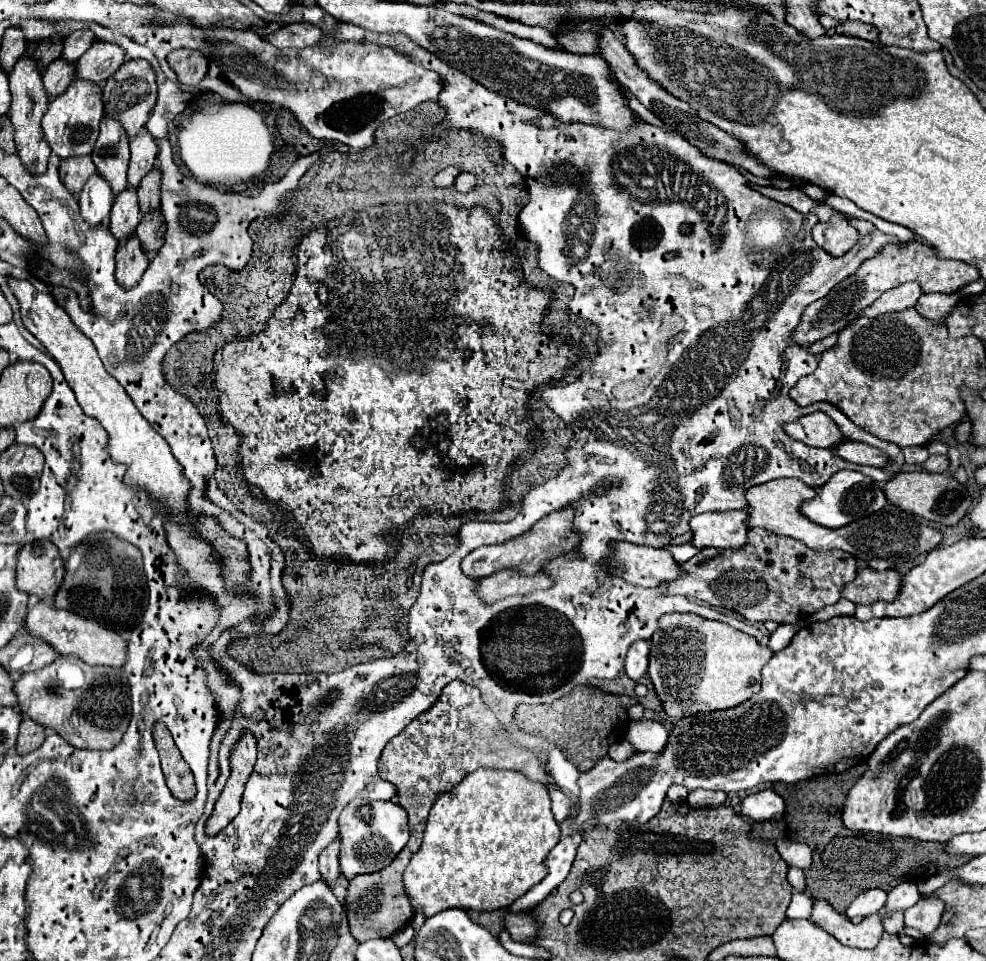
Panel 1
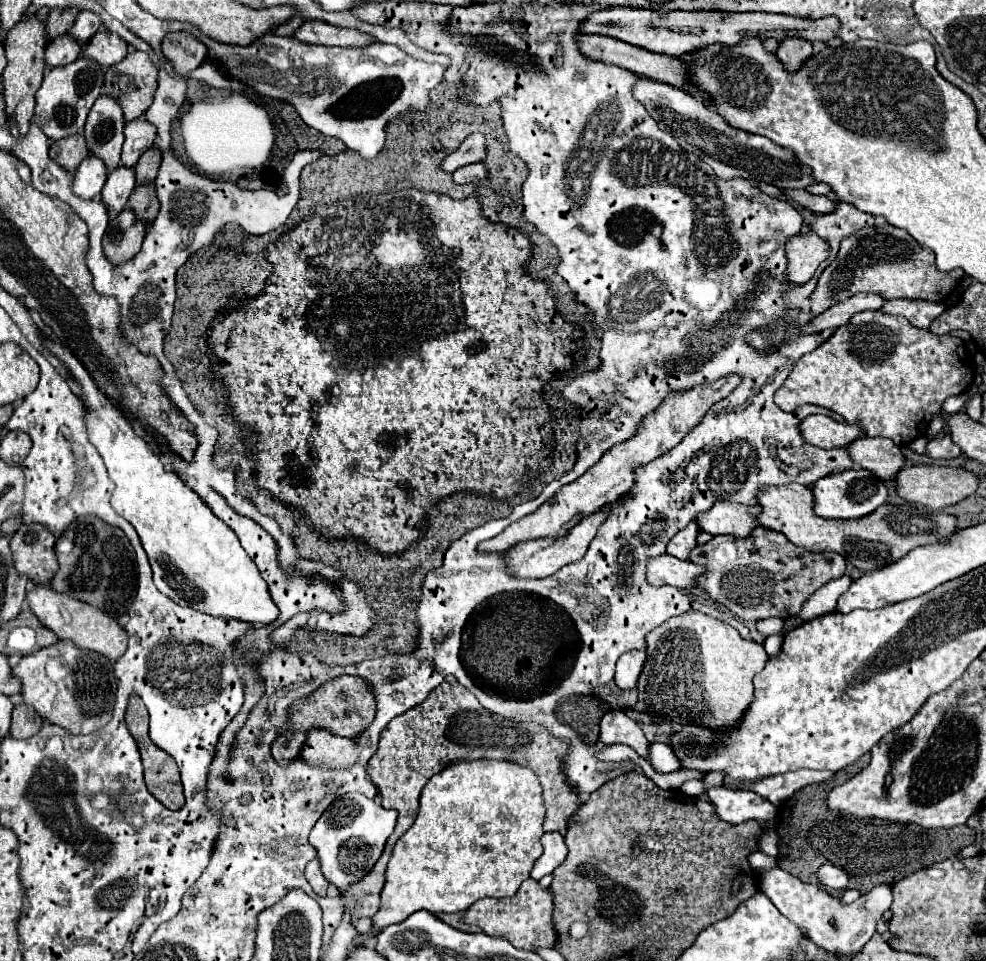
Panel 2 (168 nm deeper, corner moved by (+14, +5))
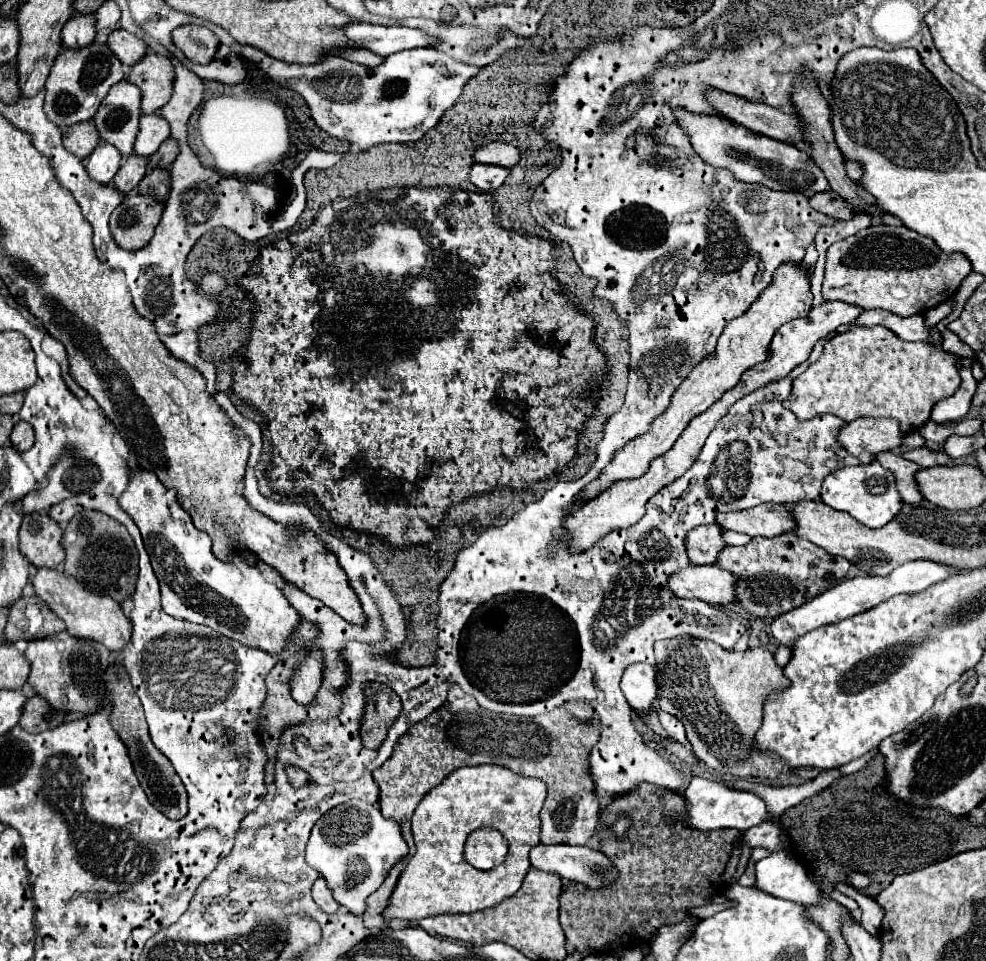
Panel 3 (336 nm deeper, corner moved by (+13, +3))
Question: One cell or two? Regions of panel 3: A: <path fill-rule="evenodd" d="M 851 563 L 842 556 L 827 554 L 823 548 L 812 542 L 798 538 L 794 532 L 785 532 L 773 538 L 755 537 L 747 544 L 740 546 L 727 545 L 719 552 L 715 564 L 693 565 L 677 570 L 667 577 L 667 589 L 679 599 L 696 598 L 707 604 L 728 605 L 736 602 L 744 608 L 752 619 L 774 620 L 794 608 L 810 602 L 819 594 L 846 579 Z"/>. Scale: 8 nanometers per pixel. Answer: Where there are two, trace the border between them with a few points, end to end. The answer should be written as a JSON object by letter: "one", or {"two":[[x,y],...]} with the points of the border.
{"A":{"two":[[714,565],[727,569],[733,575],[735,579],[733,583],[735,601]]}}

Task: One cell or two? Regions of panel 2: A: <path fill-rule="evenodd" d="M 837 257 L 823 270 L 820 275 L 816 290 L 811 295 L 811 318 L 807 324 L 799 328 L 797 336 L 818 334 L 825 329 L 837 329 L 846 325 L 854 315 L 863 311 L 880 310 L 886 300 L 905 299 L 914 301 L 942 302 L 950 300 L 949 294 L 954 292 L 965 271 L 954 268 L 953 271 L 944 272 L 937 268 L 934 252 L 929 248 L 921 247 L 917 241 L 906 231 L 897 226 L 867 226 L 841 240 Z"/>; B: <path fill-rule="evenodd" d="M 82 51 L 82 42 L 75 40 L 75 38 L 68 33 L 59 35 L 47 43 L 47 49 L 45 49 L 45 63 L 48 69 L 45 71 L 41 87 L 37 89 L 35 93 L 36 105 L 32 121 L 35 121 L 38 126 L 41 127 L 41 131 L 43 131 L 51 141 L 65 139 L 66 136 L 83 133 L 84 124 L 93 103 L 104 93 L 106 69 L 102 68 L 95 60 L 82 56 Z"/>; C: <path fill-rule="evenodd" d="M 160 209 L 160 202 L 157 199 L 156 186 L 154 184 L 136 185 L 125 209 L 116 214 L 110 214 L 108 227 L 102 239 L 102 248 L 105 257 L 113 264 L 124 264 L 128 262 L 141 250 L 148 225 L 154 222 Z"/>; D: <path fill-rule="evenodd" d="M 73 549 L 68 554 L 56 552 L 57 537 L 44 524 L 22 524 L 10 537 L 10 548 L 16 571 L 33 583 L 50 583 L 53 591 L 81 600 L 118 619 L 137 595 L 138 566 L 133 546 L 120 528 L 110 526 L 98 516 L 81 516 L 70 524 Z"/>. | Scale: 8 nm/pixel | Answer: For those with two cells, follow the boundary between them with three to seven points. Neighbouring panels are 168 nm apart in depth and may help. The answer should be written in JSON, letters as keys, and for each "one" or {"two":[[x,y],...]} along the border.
{"A":{"two":[[885,300],[877,293],[860,292],[842,301],[833,303],[812,317]]},"B":{"two":[[81,55],[64,65],[48,69]]},"C":{"two":[[126,207],[137,216],[148,224]]},"D":{"two":[[56,552],[58,567],[49,582]]}}

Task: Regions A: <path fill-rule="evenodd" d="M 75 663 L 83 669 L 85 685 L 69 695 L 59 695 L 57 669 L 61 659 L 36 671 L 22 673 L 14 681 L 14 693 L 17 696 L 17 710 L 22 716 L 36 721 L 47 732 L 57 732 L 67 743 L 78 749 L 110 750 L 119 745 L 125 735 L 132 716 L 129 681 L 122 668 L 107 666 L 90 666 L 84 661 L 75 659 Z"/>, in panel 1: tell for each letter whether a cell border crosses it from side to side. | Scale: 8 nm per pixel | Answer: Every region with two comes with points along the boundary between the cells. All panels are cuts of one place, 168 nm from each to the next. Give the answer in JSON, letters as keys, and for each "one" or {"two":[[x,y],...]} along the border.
{"A":"one"}

